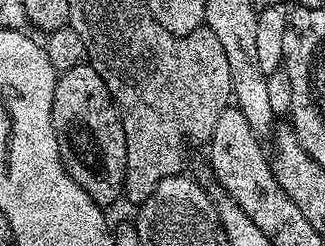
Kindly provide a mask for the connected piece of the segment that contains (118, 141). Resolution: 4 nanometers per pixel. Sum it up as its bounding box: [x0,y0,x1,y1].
[52,62,126,208]

